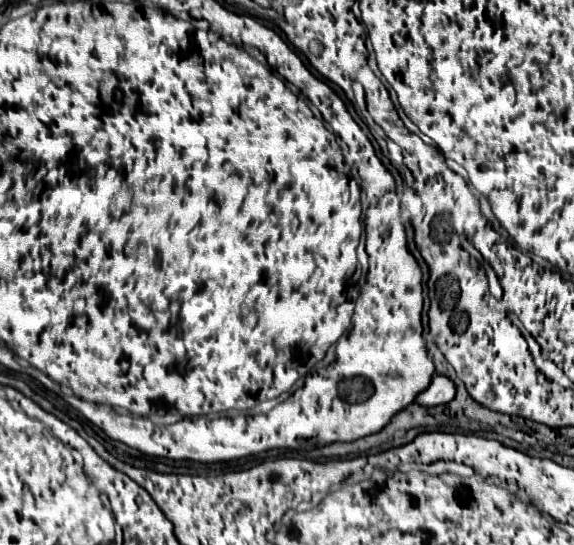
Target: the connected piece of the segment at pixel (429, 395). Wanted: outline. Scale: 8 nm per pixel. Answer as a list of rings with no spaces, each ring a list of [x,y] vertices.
[[[435,374],[431,378],[427,390],[419,392],[415,402],[421,406],[439,406],[439,404],[451,402],[453,398],[455,398],[455,384],[447,376]]]

